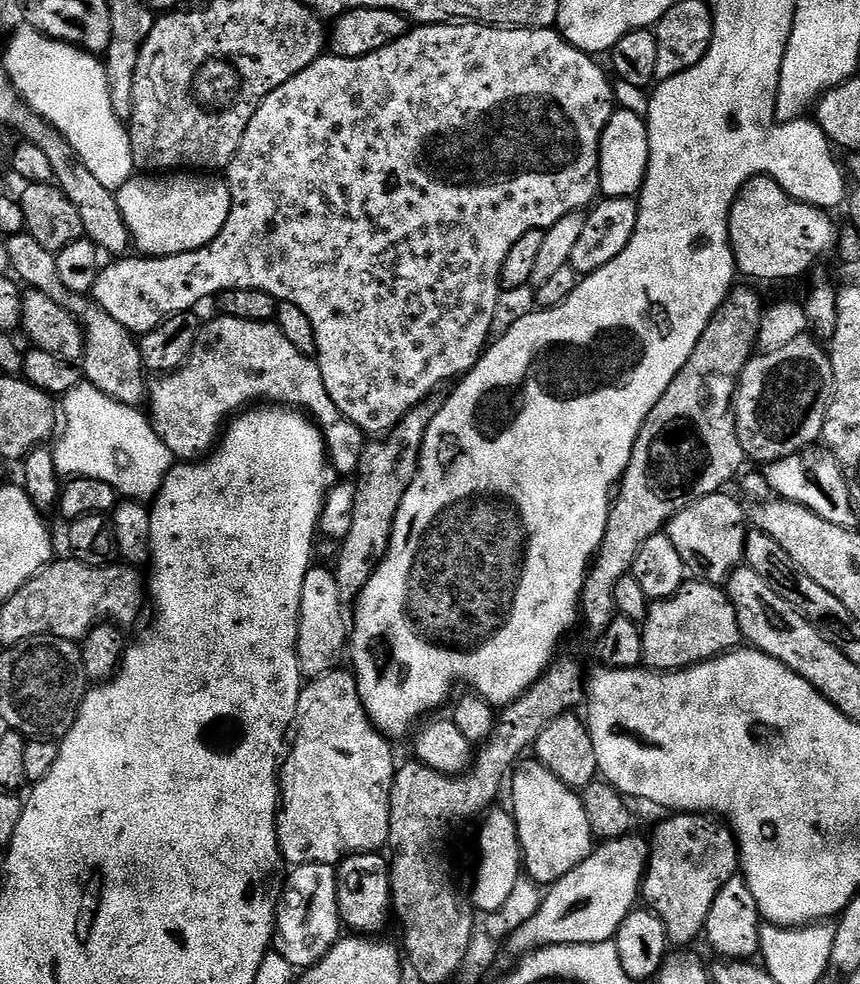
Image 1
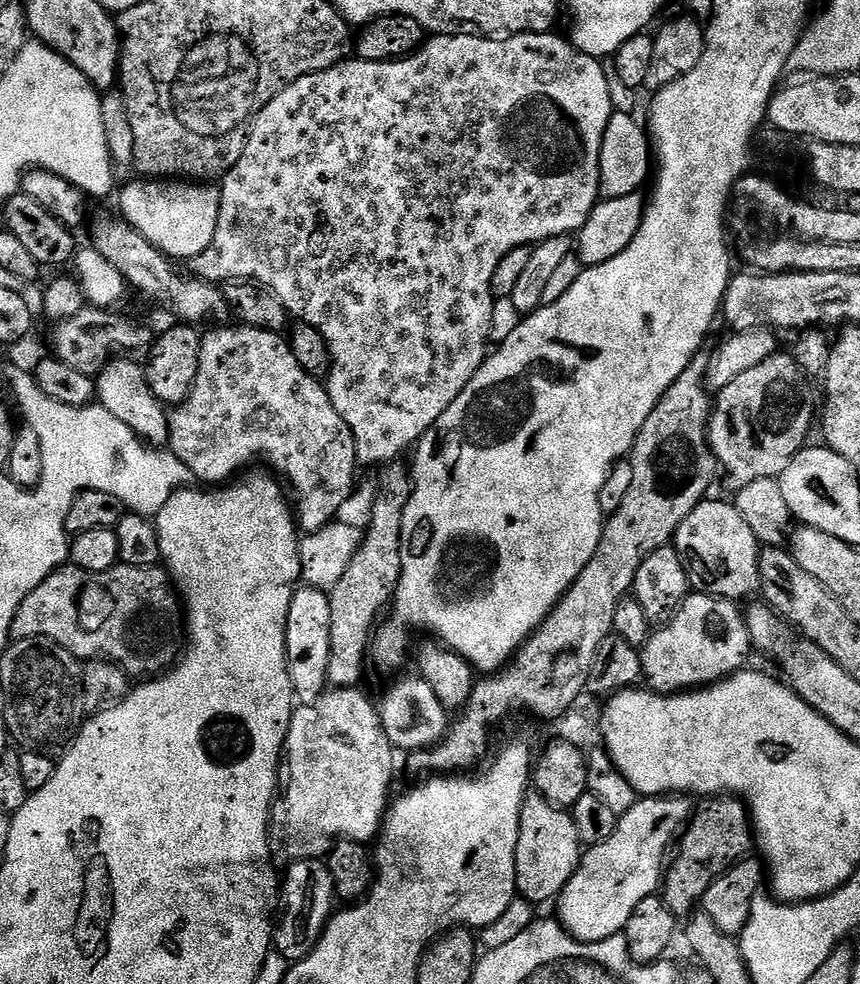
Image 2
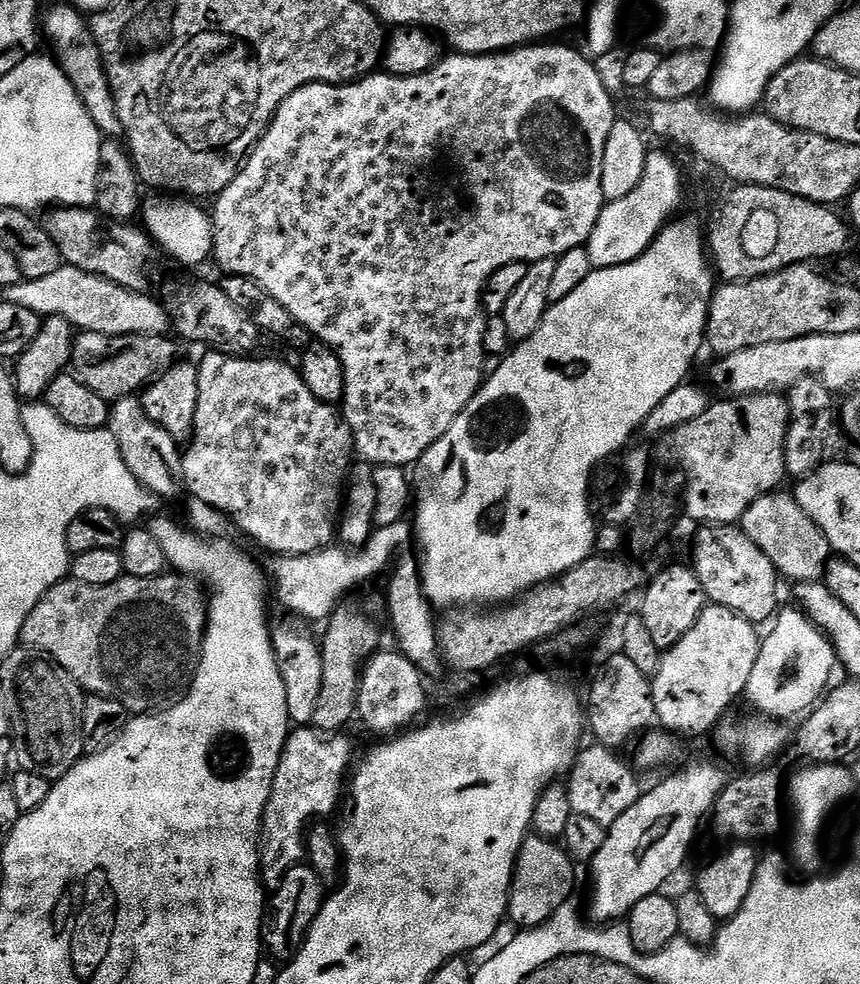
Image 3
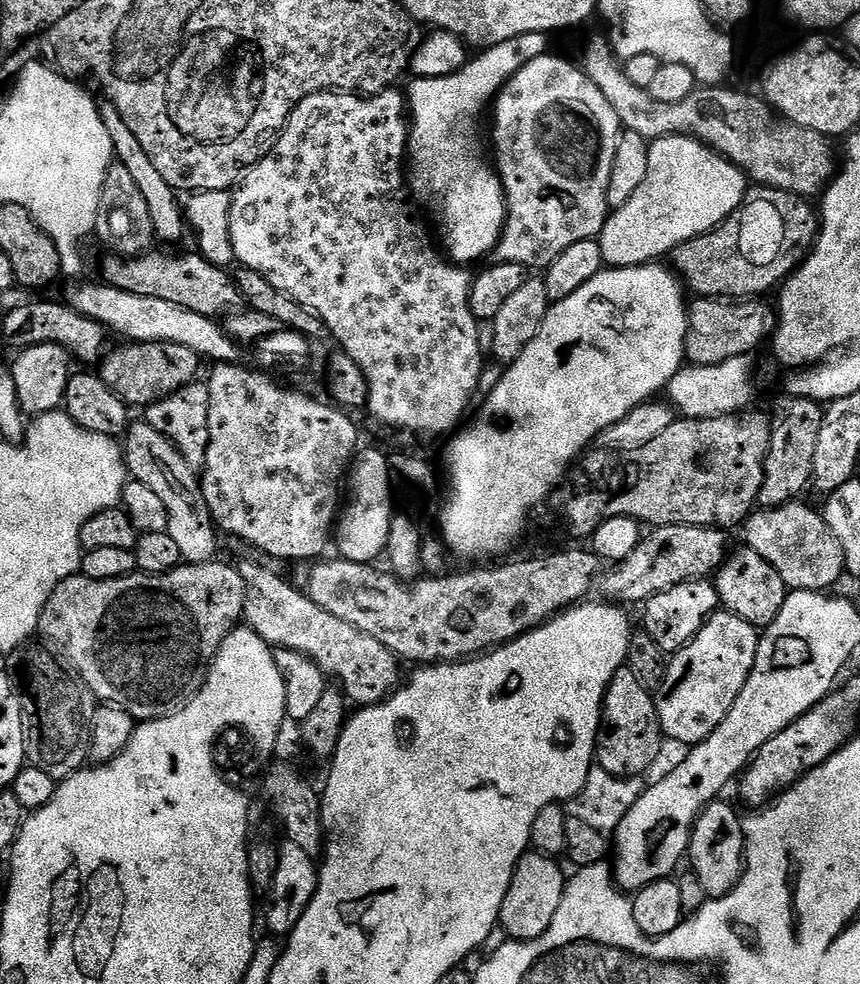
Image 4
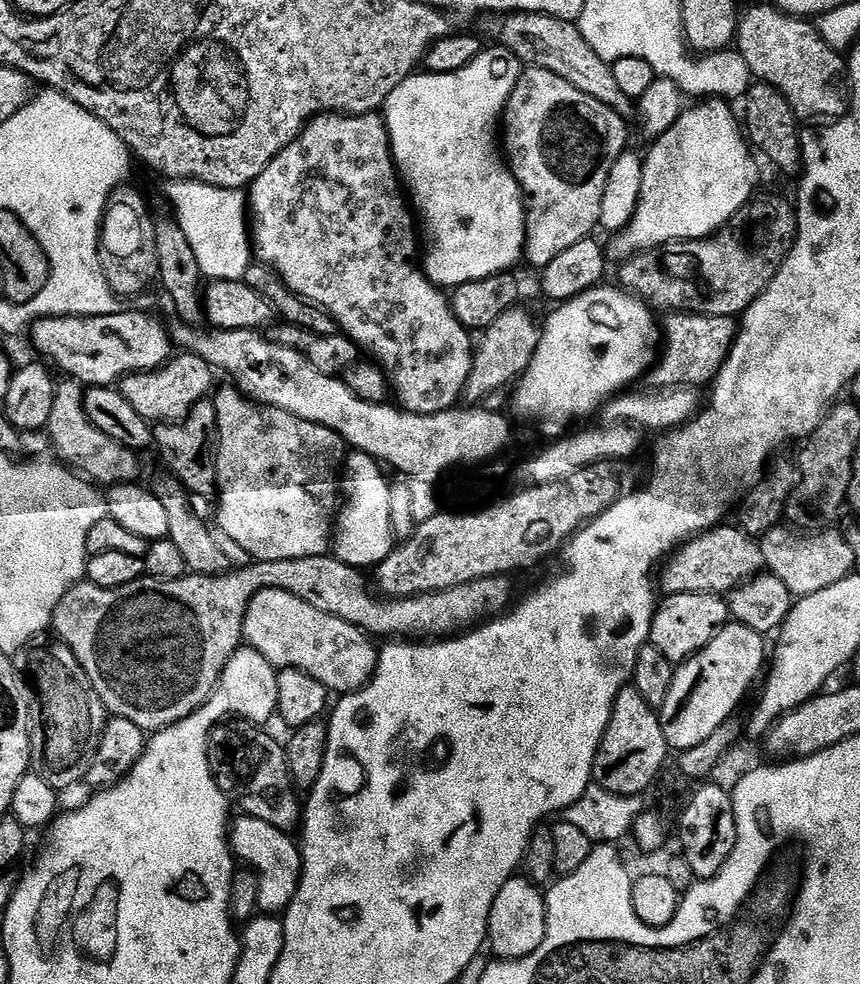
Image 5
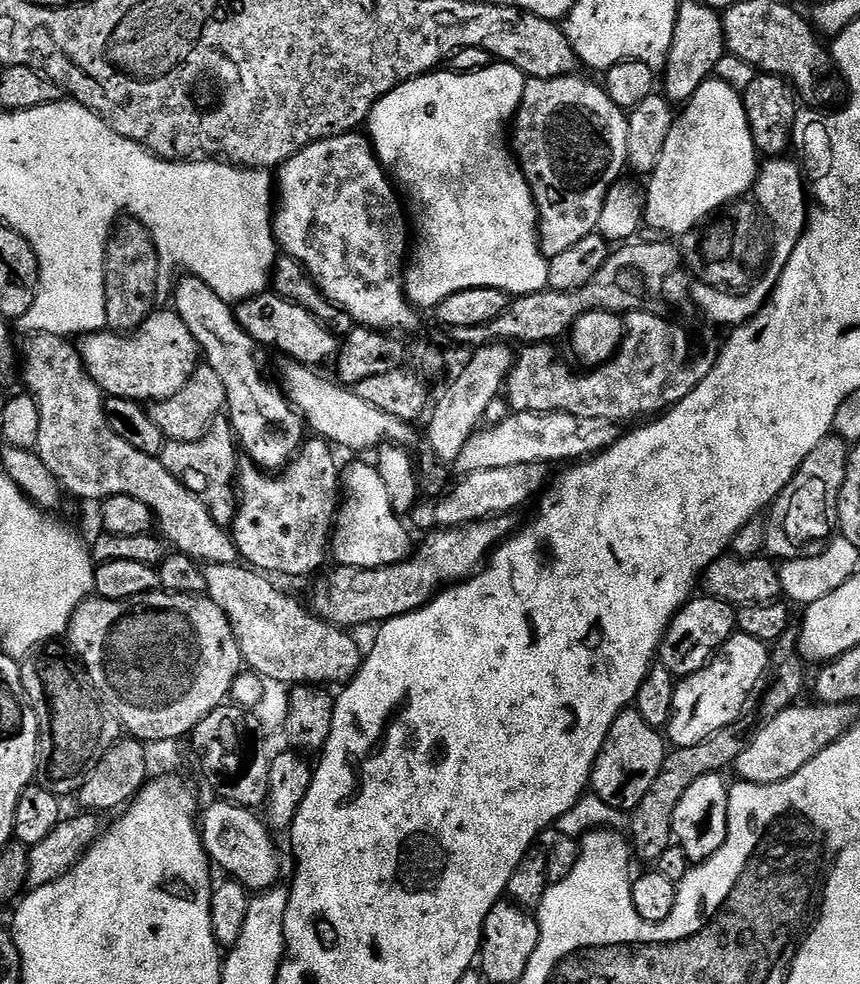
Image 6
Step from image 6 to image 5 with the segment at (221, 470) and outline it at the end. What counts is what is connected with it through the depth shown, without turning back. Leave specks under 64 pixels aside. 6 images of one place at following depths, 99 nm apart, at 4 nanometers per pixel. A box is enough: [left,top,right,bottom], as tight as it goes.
[154,398,218,497]

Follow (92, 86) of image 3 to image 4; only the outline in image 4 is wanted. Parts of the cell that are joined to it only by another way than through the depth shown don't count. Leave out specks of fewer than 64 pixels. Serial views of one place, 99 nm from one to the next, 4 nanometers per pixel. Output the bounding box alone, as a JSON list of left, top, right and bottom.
[102,106,186,246]

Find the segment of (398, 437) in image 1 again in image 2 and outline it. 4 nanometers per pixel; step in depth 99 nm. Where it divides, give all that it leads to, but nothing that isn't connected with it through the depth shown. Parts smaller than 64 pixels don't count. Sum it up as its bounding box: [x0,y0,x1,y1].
[328,462,412,688]

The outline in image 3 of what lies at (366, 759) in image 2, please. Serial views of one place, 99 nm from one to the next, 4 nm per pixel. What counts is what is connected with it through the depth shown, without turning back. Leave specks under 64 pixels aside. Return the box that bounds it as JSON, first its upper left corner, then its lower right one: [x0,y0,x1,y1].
[260,726,354,877]

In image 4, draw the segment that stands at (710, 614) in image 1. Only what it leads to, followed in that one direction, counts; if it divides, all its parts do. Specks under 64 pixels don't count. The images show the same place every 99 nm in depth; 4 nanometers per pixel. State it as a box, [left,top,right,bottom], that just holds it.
[655,610,761,746]

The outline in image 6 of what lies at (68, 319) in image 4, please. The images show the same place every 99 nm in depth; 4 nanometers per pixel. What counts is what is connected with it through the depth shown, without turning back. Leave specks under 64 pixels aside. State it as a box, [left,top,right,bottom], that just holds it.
[79,310,202,402]

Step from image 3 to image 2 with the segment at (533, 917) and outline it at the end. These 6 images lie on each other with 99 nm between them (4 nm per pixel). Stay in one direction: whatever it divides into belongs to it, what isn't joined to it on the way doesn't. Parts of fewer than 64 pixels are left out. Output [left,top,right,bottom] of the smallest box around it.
[516,794,582,906]

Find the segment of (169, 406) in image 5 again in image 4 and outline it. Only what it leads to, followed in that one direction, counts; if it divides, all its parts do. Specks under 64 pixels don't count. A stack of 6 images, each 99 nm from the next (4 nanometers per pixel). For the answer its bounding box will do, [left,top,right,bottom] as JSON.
[98,342,202,406]

